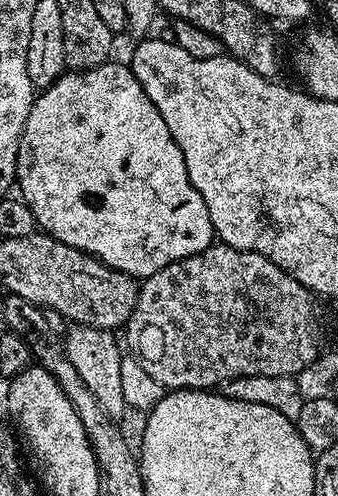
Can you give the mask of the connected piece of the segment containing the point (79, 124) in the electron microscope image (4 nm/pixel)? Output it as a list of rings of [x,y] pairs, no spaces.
[[[110,60],[94,70],[86,70],[78,74],[69,72],[58,78],[56,82],[46,85],[45,91],[42,94],[40,91],[36,95],[33,111],[29,113],[29,119],[25,125],[23,142],[27,147],[27,154],[29,150],[30,156],[33,157],[33,170],[37,173],[37,182],[41,185],[42,196],[45,197],[45,210],[49,213],[48,233],[71,248],[81,250],[85,254],[92,254],[94,258],[104,262],[113,270],[128,274],[134,280],[144,280],[150,278],[155,272],[167,268],[167,264],[178,262],[187,256],[195,256],[206,250],[208,246],[214,245],[215,231],[209,208],[200,191],[193,186],[189,178],[185,152],[173,138],[167,120],[163,118],[159,108],[155,106],[132,69],[128,65],[116,66],[115,63],[116,61]]]

